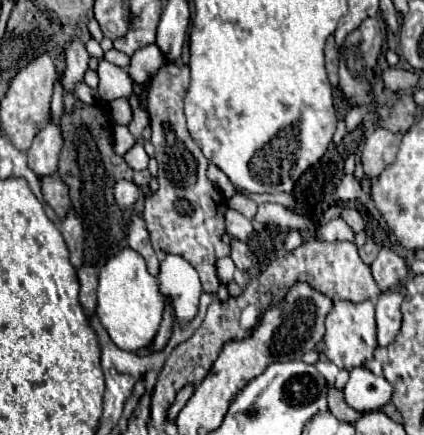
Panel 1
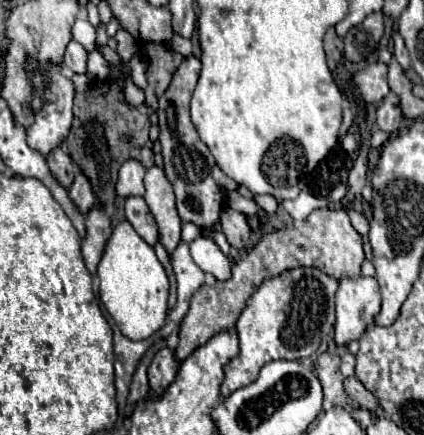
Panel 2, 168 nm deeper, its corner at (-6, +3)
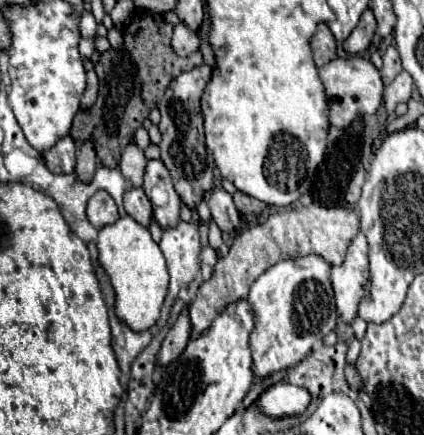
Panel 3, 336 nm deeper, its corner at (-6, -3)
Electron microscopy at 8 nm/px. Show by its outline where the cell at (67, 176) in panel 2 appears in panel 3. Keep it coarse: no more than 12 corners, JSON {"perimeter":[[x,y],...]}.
{"perimeter":[[67,135],[43,153],[51,173],[73,173],[77,145]]}

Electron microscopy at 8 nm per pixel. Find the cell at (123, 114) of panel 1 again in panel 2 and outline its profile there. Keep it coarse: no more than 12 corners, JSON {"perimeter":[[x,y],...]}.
{"perimeter":[[130,78],[123,83],[129,105],[143,103],[143,91]]}

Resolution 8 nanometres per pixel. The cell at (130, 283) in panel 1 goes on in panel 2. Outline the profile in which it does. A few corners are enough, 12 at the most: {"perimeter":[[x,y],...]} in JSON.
{"perimeter":[[129,221],[97,267],[101,303],[141,341],[167,317],[169,277]]}

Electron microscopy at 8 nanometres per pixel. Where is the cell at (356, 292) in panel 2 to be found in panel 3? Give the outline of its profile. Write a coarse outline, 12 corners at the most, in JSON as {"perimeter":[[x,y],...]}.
{"perimeter":[[367,237],[331,267],[337,313],[353,323],[367,295]]}

